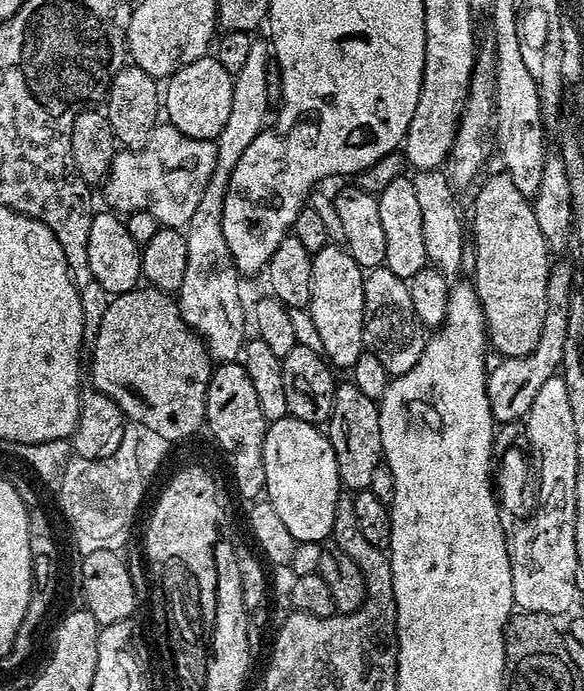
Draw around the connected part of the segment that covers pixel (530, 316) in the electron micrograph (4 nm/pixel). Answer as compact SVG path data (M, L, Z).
M497 171L497 176L492 176L480 189L476 192L476 201L472 204L472 238L470 240L476 243L476 280L474 279L474 287L480 305L484 311L484 321L488 325L488 339L493 345L500 344L500 348L504 351L505 357L509 356L525 356L534 350L534 346L538 346L538 338L542 338L542 326L546 322L546 314L548 313L548 279L554 267L553 257L550 255L550 249L546 238L542 238L542 229L538 227L538 218L534 218L534 210L529 197L522 194L522 190L518 190L518 186L514 186L514 182L509 178L507 172Z

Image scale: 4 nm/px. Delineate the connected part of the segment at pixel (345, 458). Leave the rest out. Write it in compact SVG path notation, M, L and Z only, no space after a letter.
M351 382L341 383L336 389L334 406L326 425L326 435L334 450L334 458L338 462L340 483L348 490L370 489L370 478L374 478L374 470L382 463L382 434L378 426L380 409L377 401L366 398L362 390Z

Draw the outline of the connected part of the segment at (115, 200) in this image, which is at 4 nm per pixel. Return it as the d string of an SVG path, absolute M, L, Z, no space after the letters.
M167 122L157 123L154 129L149 134L149 140L142 146L141 149L136 151L129 150L120 150L117 151L115 158L112 159L112 165L110 166L110 170L108 171L106 177L106 183L103 185L104 192L108 195L108 200L113 209L117 213L127 214L129 212L149 212L150 214L154 214L154 218L157 222L161 224L161 226L166 228L178 228L183 229L192 219L194 212L198 207L198 202L202 198L202 194L206 190L206 186L210 182L210 174L214 174L214 166L216 165L216 146L215 143L211 140L195 140L194 138L190 138L186 134L182 134L178 129L174 127L174 125Z

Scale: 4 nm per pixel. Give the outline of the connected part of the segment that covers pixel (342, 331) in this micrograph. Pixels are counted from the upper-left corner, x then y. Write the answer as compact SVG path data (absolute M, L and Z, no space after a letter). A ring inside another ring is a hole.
M329 246L312 258L310 302L306 309L312 315L312 328L320 339L319 347L329 365L351 370L364 346L364 277L365 269L354 262L347 247ZM324 347L324 348L323 348ZM337 364L337 365L336 365Z

